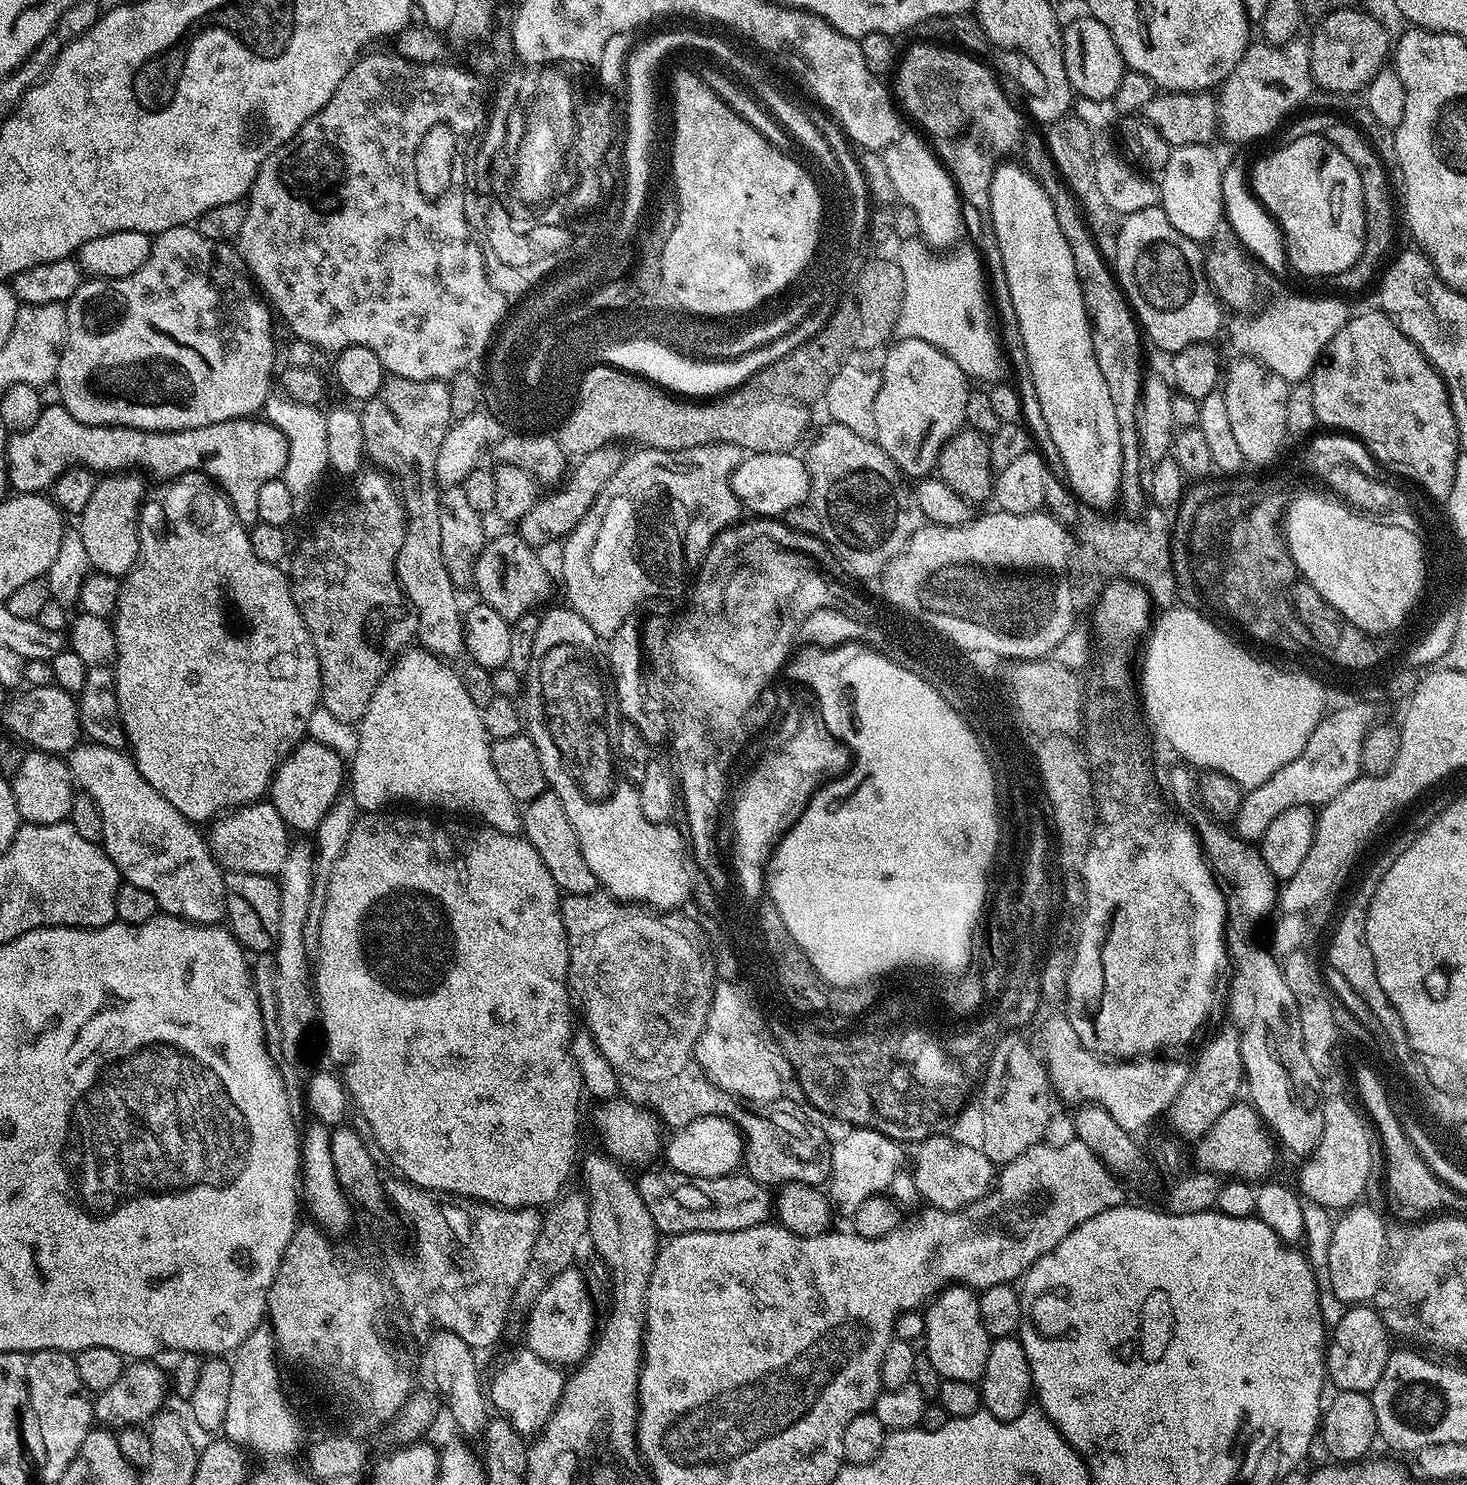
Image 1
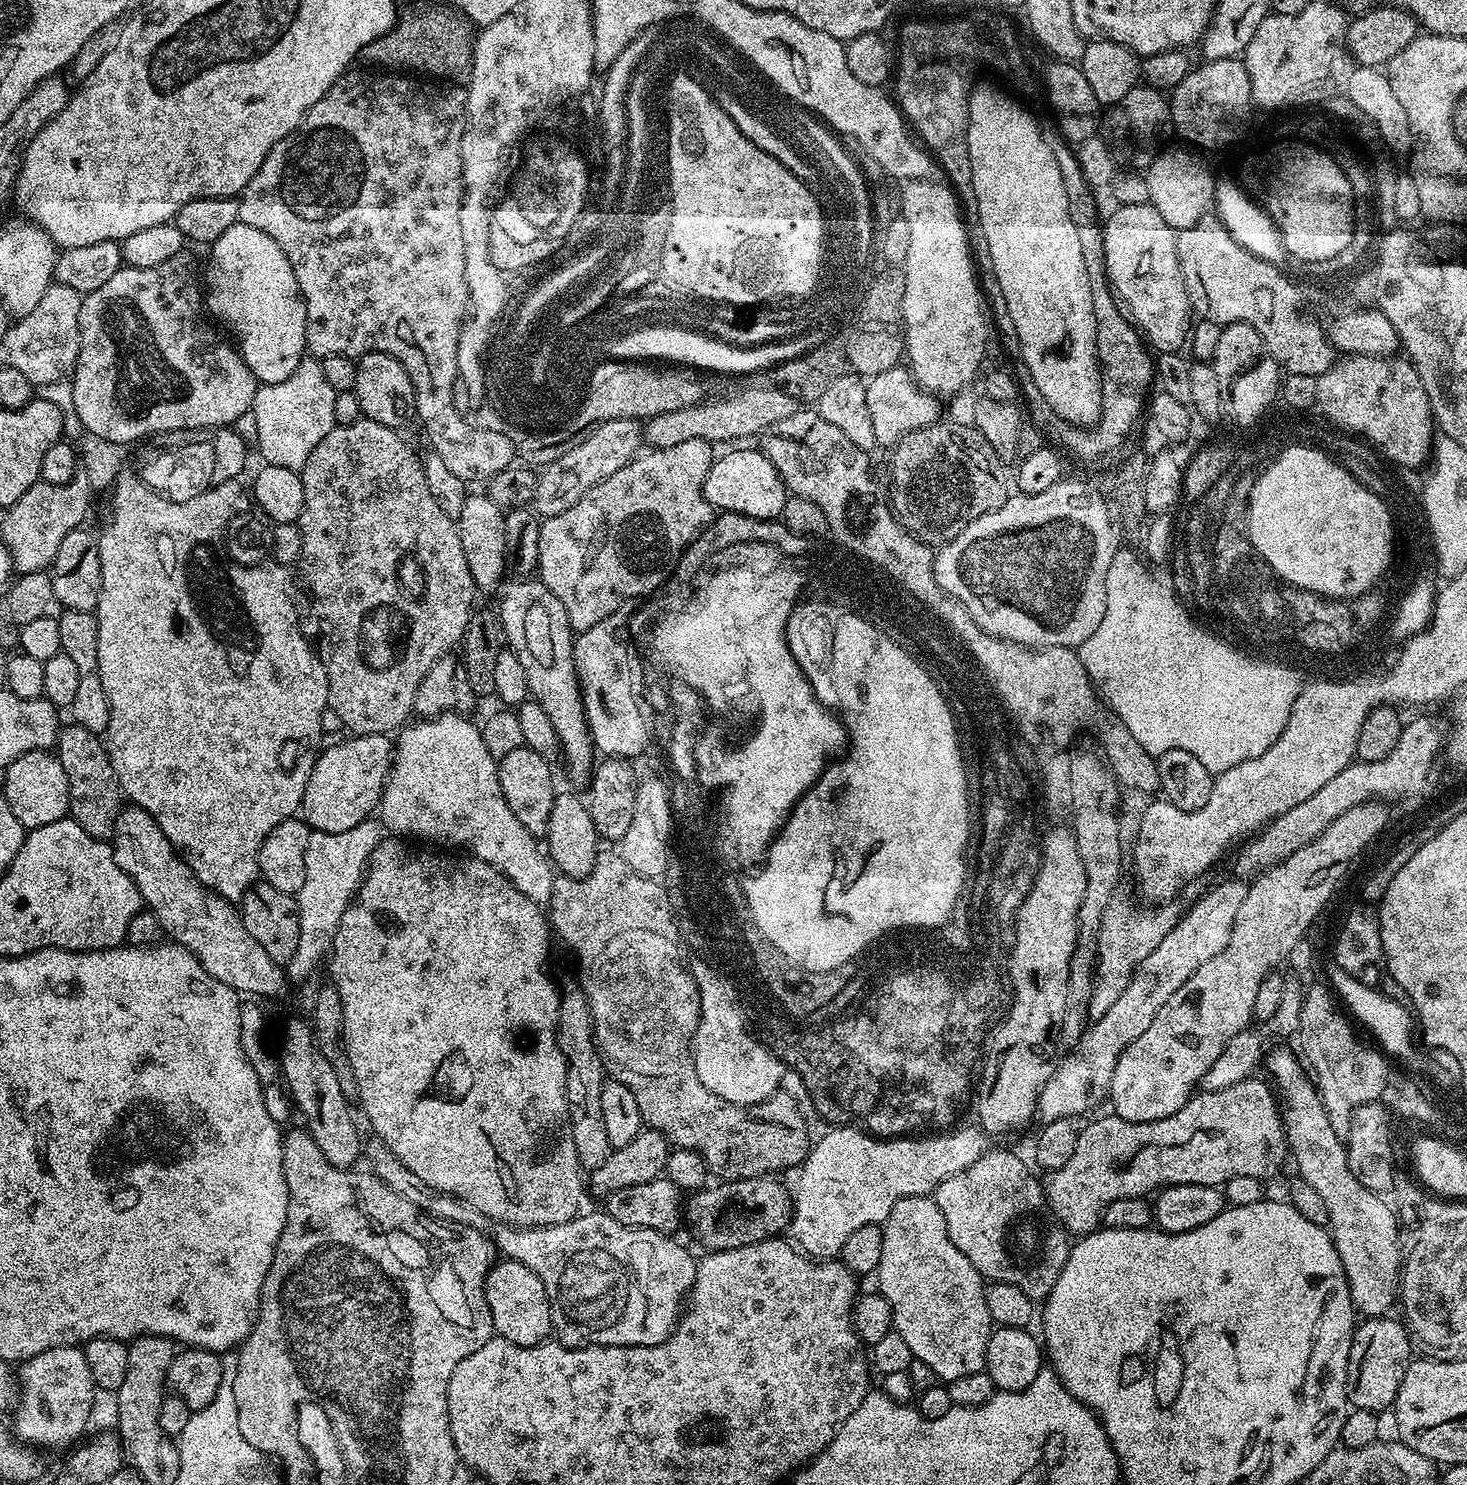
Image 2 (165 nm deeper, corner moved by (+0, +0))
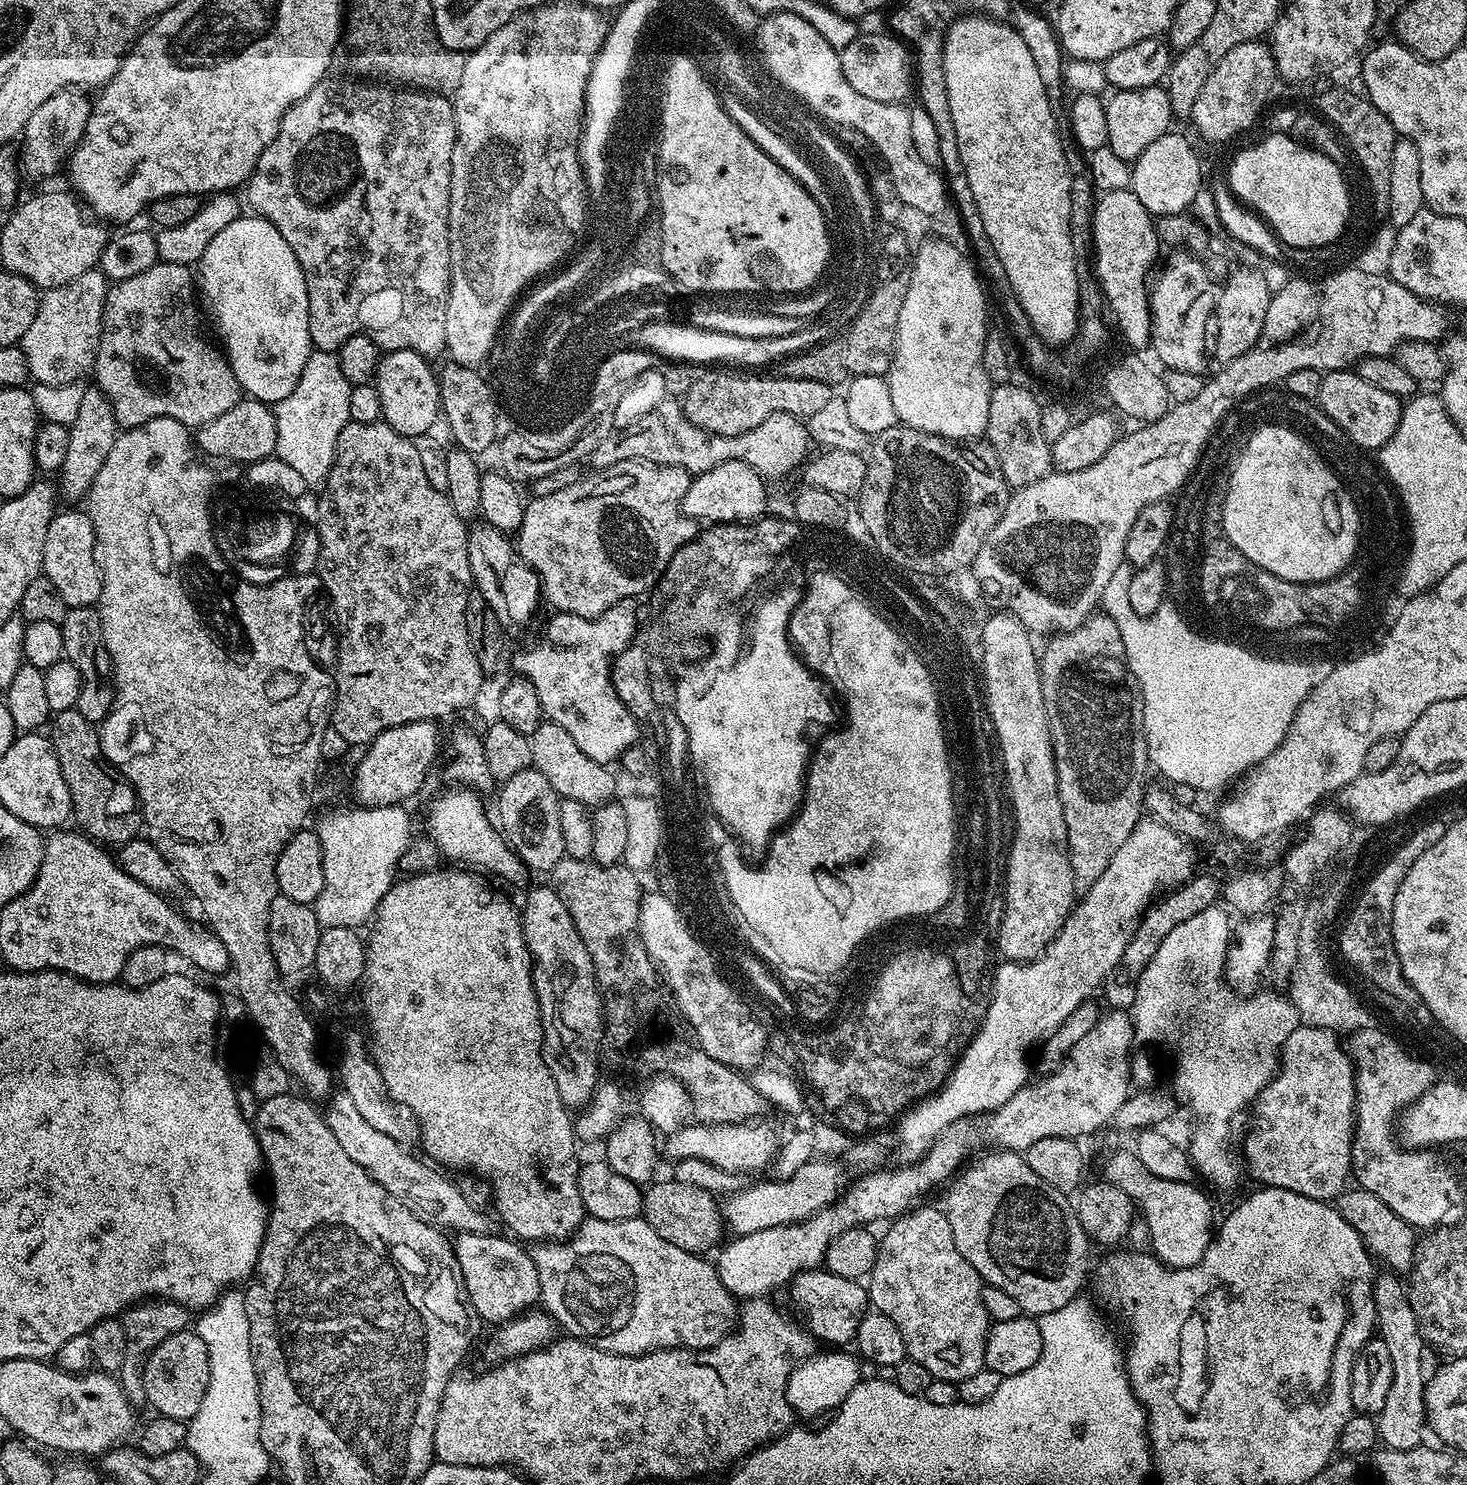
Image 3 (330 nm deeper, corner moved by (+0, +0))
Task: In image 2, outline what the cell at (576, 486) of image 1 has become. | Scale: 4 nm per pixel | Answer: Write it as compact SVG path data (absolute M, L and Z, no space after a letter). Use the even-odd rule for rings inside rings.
M745 387L744 392L737 396L720 396L717 400L711 398L703 399L699 404L688 406L686 409L671 410L666 413L660 413L656 417L649 419L643 425L646 444L649 449L669 448L678 446L678 442L690 442L691 440L707 440L717 442L716 440L736 440L732 442L744 442L747 436L759 437L761 433L772 427L782 418L790 418L794 414L792 400L776 388L750 388Z

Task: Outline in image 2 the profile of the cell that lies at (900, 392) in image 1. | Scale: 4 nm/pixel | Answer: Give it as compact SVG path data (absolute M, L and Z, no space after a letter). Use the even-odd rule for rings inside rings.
M897 366L886 370L868 380L867 385L866 407L870 409L870 419L874 422L874 438L881 449L891 449L906 434L935 424L941 419L941 401L933 393L924 391L907 367Z

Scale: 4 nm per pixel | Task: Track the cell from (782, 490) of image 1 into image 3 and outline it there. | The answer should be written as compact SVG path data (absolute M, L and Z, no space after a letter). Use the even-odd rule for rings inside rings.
M726 462L714 466L714 470L703 472L689 483L684 495L684 515L697 522L708 520L712 524L730 524L733 522L752 522L760 518L761 506L770 503L766 481L742 462Z

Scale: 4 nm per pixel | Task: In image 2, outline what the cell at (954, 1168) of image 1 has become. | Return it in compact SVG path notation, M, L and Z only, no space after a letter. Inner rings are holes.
M985 1152L974 1166L966 1166L966 1170L943 1180L936 1188L934 1199L938 1210L942 1210L942 1218L946 1218L950 1242L970 1258L985 1281L1018 1286L1034 1302L1043 1302L1050 1290L1054 1290L1054 1282L1058 1282L1062 1266L1066 1266L1070 1236L1063 1224L1054 1222L1041 1177L1036 1177L1014 1153Z

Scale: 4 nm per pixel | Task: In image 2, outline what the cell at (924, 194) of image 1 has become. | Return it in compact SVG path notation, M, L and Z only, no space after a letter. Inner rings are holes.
M932 178L907 181L903 185L904 190L899 193L901 213L910 226L910 252L906 257L908 270L905 272L906 298L902 298L902 314L906 360L912 377L924 391L945 398L962 391L975 378L984 360L984 351L988 348L990 312L972 258L970 233L958 197L947 183L935 184L934 181Z

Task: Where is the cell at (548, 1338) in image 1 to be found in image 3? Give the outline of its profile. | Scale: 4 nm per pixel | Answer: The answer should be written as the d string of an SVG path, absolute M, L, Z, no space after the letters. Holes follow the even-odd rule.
M461 1232L454 1240L458 1272L469 1305L479 1319L489 1320L492 1326L535 1309L540 1300L538 1270L531 1255L525 1249L523 1252L515 1239L503 1240L496 1235Z

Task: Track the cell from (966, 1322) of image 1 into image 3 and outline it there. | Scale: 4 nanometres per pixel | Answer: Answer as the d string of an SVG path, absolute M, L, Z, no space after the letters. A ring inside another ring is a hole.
M913 1207L895 1217L887 1225L889 1228L885 1230L884 1236L882 1232L879 1237L876 1265L866 1284L868 1299L875 1311L886 1314L886 1318L898 1326L911 1360L922 1362L922 1366L926 1366L926 1370L930 1370L930 1374L937 1380L959 1382L985 1368L984 1355L990 1321L986 1306L982 1306L984 1284L974 1266L962 1258L962 1250L954 1246L954 1230L950 1230L950 1222L943 1211L939 1207L920 1207Z

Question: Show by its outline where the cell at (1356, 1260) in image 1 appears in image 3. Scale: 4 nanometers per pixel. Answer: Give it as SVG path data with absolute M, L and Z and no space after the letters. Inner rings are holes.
M1377 1275L1372 1282L1374 1290L1374 1306L1376 1307L1376 1326L1379 1339L1386 1342L1390 1350L1390 1362L1394 1366L1394 1378L1390 1382L1390 1394L1386 1394L1386 1406L1382 1406L1376 1420L1379 1439L1394 1450L1410 1450L1421 1447L1420 1440L1426 1436L1426 1417L1424 1415L1424 1348L1426 1341L1420 1335L1418 1318L1414 1318L1414 1310L1410 1306L1408 1289L1403 1279L1395 1275Z

